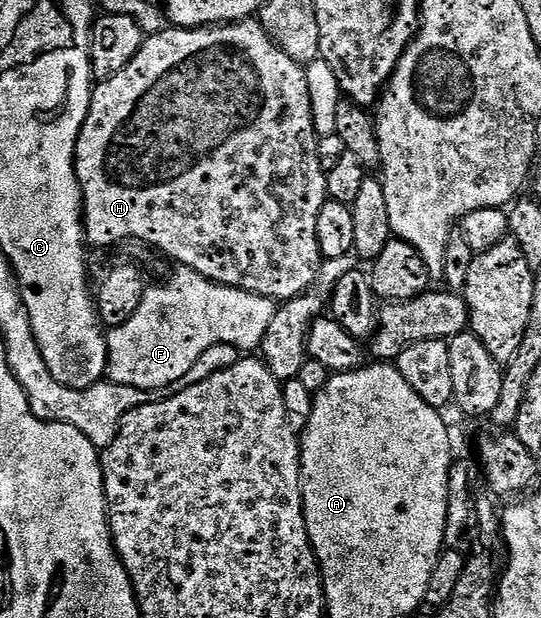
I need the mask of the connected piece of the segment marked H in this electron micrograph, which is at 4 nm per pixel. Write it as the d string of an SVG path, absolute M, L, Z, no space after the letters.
M248 19L230 25L221 25L218 27L204 27L202 29L180 29L178 27L168 27L161 31L160 34L148 36L143 42L141 51L137 51L137 55L133 55L133 63L129 63L129 67L125 67L125 71L117 71L117 75L113 75L109 79L98 82L91 90L91 102L89 103L89 111L85 115L85 123L79 132L77 139L77 147L75 148L75 170L77 171L77 179L79 186L83 192L83 235L88 246L99 249L107 249L110 245L119 245L122 241L140 241L143 245L152 245L159 253L165 253L172 257L176 262L176 266L192 269L194 273L200 273L205 279L215 281L219 285L228 285L234 289L241 291L249 291L253 295L261 295L269 300L282 303L292 301L294 297L299 297L302 293L307 292L316 284L319 276L319 266L321 258L319 255L319 244L317 243L317 217L321 215L321 207L329 200L327 196L327 175L325 172L325 161L319 158L319 145L321 139L315 133L313 127L313 111L309 107L309 83L307 82L307 70L304 66L297 64L293 59L289 59L289 55L285 55L285 51L281 51L277 47L277 43L273 43L273 39L269 39L269 35L263 30L263 26L258 20Z

